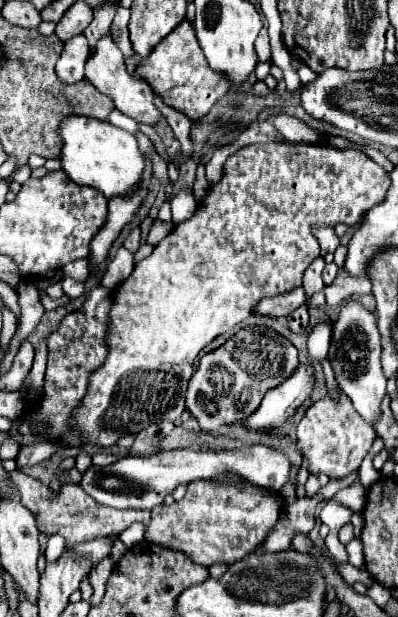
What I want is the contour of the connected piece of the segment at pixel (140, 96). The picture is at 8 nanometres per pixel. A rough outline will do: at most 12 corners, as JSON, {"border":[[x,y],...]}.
{"border":[[112,35],[98,39],[86,77],[122,113],[156,123],[152,89],[124,63]]}

